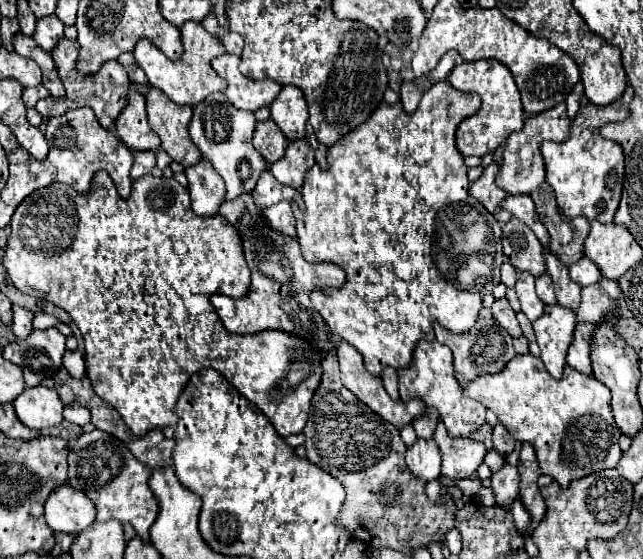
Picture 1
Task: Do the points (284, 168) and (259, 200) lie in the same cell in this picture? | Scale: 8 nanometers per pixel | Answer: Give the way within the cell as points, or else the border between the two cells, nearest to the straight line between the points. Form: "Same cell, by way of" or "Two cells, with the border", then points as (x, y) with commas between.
Two cells, with the border (268, 168), (270, 169), (270, 172), (274, 174), (278, 182), (281, 182), (286, 186), (292, 186), (292, 188), (296, 188), (296, 190), (300, 191)

